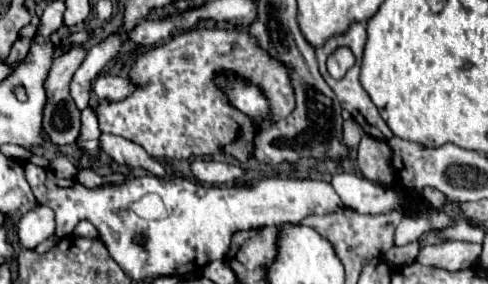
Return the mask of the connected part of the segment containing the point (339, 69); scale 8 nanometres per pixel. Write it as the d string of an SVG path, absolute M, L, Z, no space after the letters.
M339 48L333 56L329 56L327 60L327 70L333 78L341 80L345 76L345 72L355 64L355 56L349 52L349 48Z

